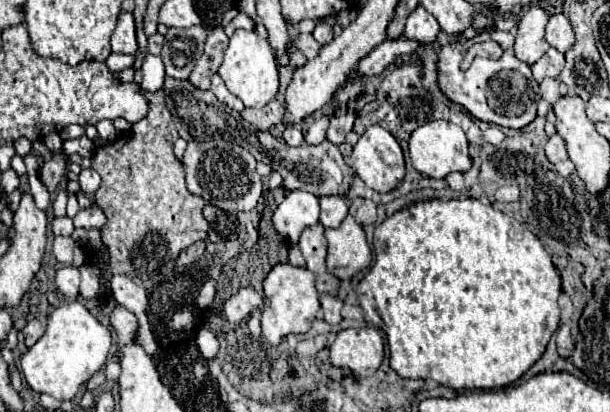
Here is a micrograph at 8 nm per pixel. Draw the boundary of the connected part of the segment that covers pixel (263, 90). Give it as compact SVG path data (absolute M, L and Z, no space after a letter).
M237 29L229 39L229 47L225 51L223 65L219 67L219 75L225 81L227 89L239 97L245 107L265 107L279 91L279 73L273 49L267 39L259 37L253 31Z

